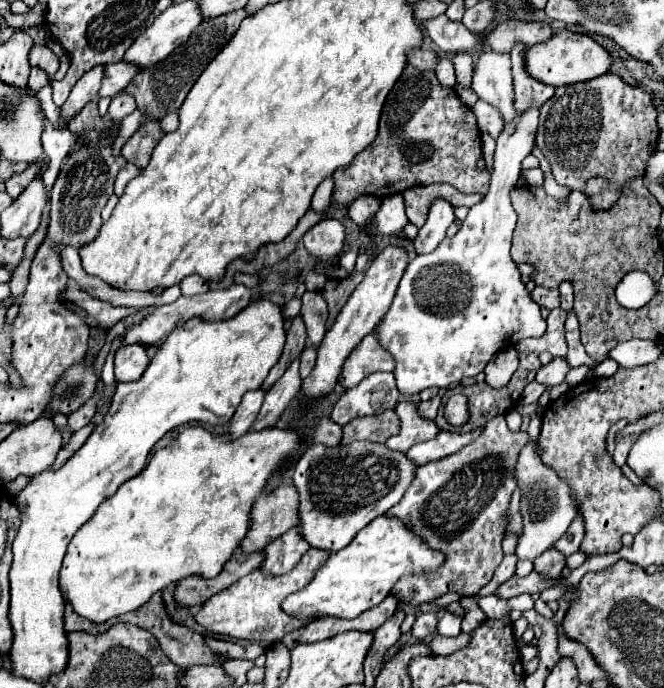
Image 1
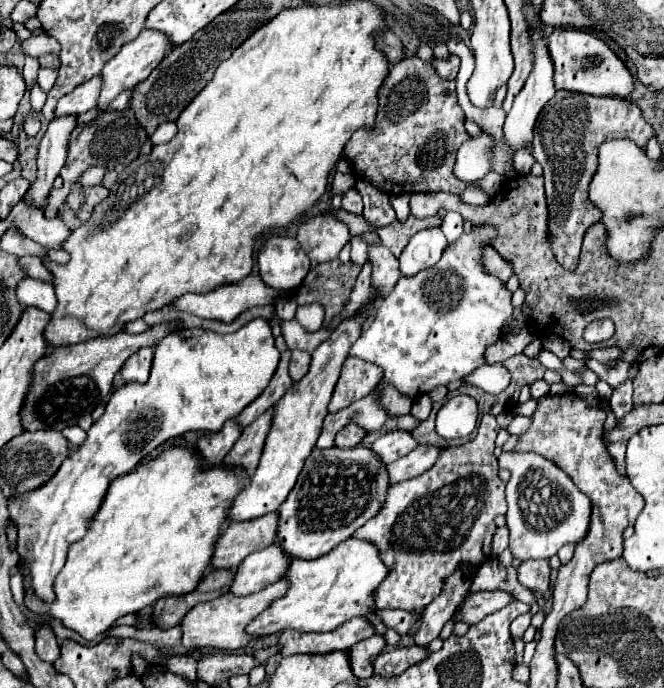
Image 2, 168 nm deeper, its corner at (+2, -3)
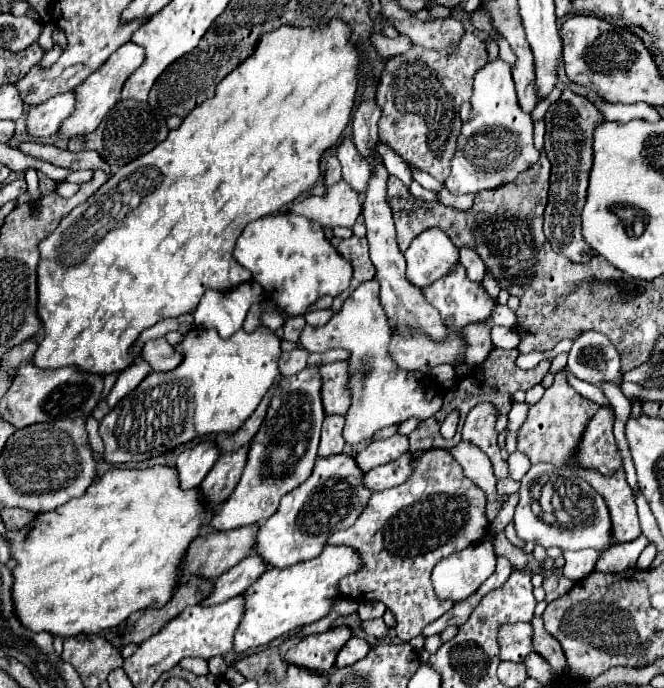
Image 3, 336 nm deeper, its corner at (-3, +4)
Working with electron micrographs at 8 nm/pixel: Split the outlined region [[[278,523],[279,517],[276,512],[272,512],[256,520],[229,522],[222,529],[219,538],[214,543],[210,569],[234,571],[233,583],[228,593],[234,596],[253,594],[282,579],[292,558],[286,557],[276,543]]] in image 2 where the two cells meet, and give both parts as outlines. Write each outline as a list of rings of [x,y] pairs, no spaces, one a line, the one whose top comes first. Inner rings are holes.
[[[276,512],[265,514],[265,516],[261,516],[256,520],[229,522],[228,525],[222,529],[219,538],[217,538],[217,541],[214,543],[214,550],[210,559],[210,569],[237,570],[241,562],[244,562],[252,552],[263,550],[263,548],[276,543],[278,523],[279,517],[277,517]]]
[[[277,543],[252,552],[237,570],[234,570],[233,583],[228,593],[245,596],[260,592],[269,584],[281,580],[291,561],[292,558],[286,557]]]

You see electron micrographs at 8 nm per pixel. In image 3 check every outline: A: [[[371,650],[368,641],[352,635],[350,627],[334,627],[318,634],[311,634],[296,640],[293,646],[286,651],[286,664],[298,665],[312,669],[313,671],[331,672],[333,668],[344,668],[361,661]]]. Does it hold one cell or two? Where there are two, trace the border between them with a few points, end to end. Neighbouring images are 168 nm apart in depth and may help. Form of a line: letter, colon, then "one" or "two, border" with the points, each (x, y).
A: two, border (353, 636), (341, 647), (335, 656), (335, 667)

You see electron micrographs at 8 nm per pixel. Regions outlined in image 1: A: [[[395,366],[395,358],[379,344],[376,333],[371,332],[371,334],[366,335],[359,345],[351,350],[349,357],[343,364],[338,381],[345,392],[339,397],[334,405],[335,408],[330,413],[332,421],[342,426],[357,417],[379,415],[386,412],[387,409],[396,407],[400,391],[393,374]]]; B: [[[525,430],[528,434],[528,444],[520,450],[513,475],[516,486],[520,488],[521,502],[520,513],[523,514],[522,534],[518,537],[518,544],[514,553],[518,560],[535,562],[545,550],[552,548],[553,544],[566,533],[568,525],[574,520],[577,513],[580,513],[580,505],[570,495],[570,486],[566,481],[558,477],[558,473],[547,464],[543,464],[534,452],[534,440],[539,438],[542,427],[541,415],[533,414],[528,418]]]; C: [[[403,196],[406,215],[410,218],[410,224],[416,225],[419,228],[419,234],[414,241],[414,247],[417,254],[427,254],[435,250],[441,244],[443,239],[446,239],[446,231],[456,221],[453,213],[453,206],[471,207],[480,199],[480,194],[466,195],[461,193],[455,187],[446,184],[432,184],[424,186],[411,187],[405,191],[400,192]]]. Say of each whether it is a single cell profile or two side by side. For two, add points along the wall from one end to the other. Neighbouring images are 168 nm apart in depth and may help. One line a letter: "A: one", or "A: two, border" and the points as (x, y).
A: two, border (392, 372), (378, 370), (369, 373), (353, 387), (345, 390)
B: one
C: two, border (452, 206), (445, 199), (437, 198), (429, 206), (426, 219), (419, 228)

